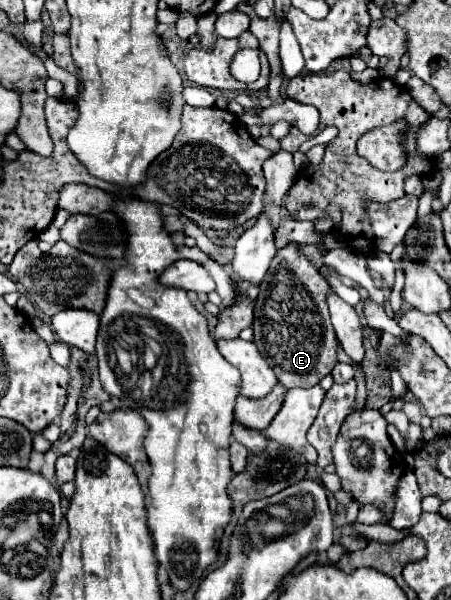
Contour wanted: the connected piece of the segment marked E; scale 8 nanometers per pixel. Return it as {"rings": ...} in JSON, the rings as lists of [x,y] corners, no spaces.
{"rings":[[[289,244],[277,250],[255,302],[255,344],[277,380],[287,388],[311,388],[331,374],[337,360],[337,336],[329,320],[327,296],[333,294],[329,282],[313,268],[299,250]]]}

